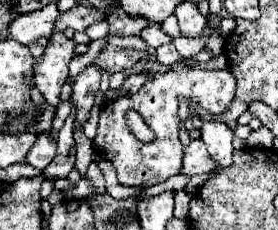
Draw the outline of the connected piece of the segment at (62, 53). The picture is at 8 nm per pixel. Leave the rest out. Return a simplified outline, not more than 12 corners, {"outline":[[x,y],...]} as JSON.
{"outline":[[65,35],[47,41],[33,83],[47,99],[37,119],[39,133],[51,129],[67,65],[77,43]]}

